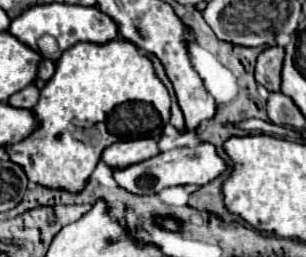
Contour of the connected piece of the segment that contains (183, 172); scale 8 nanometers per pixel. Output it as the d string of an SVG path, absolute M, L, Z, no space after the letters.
M199 144L195 148L173 148L167 152L161 152L149 160L131 164L127 168L113 168L113 178L117 184L133 194L157 194L169 186L177 184L209 184L215 178L219 178L227 170L227 162L219 156L217 148L213 144Z

